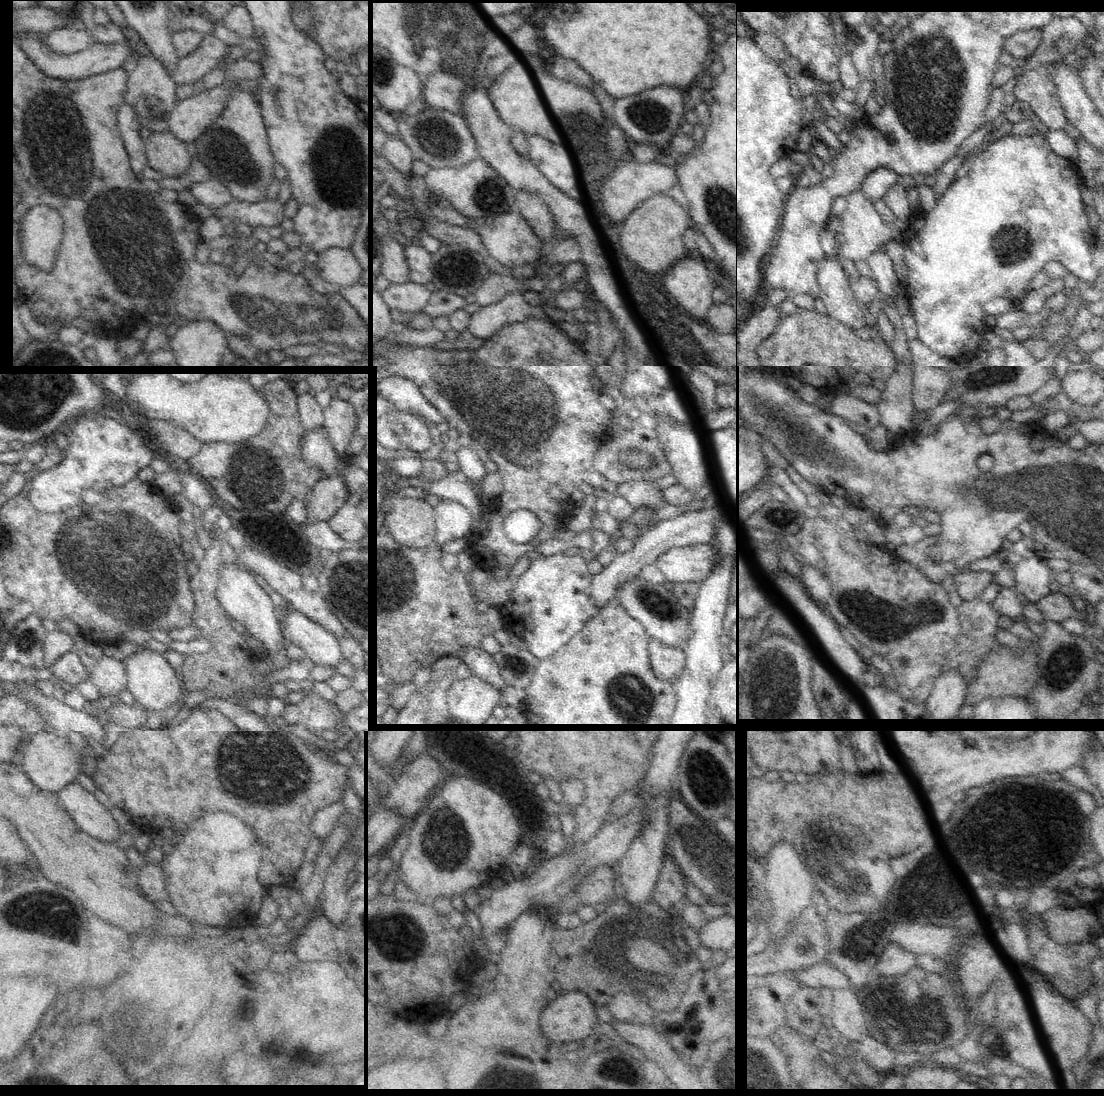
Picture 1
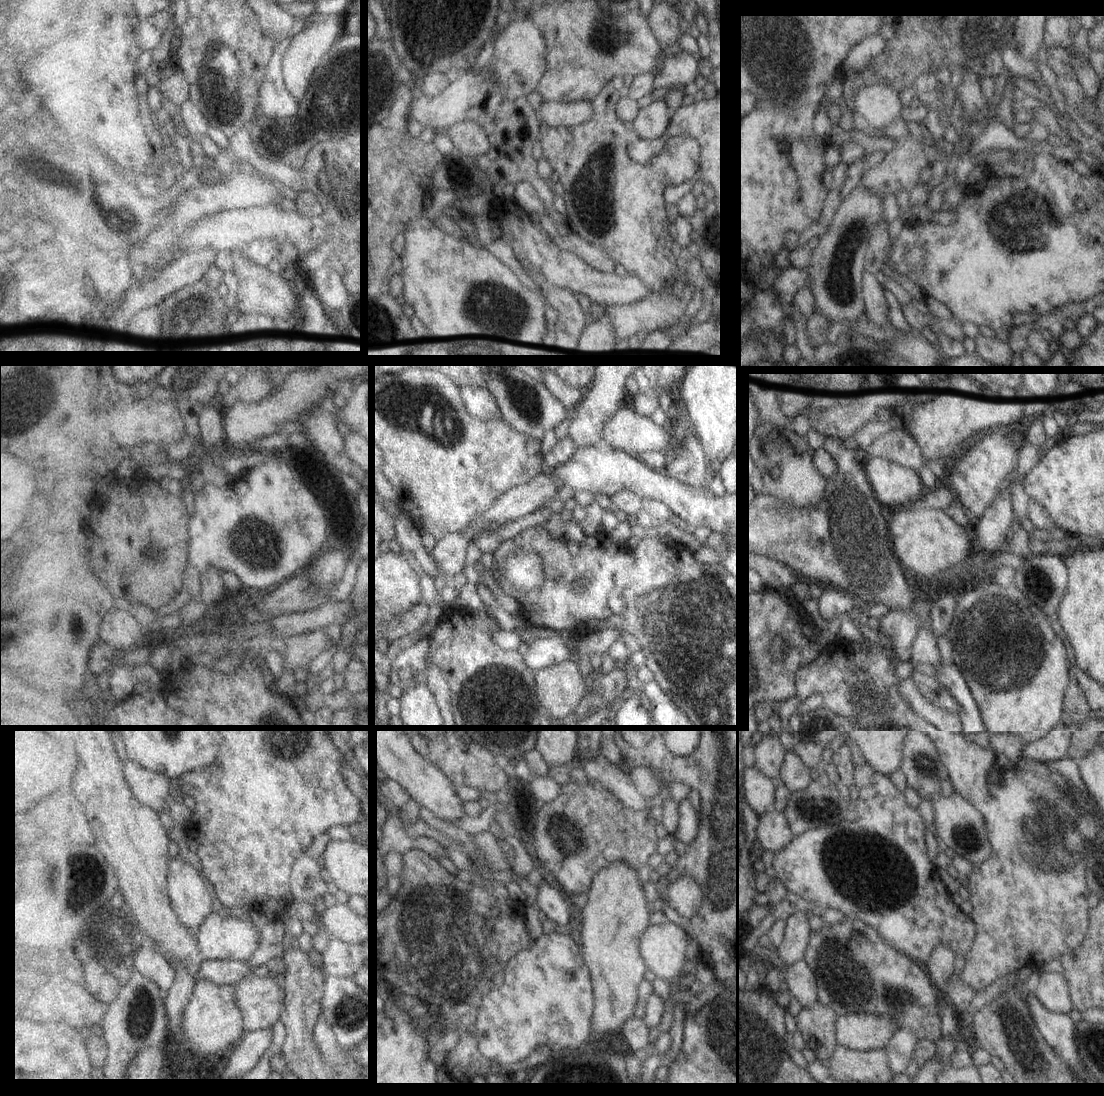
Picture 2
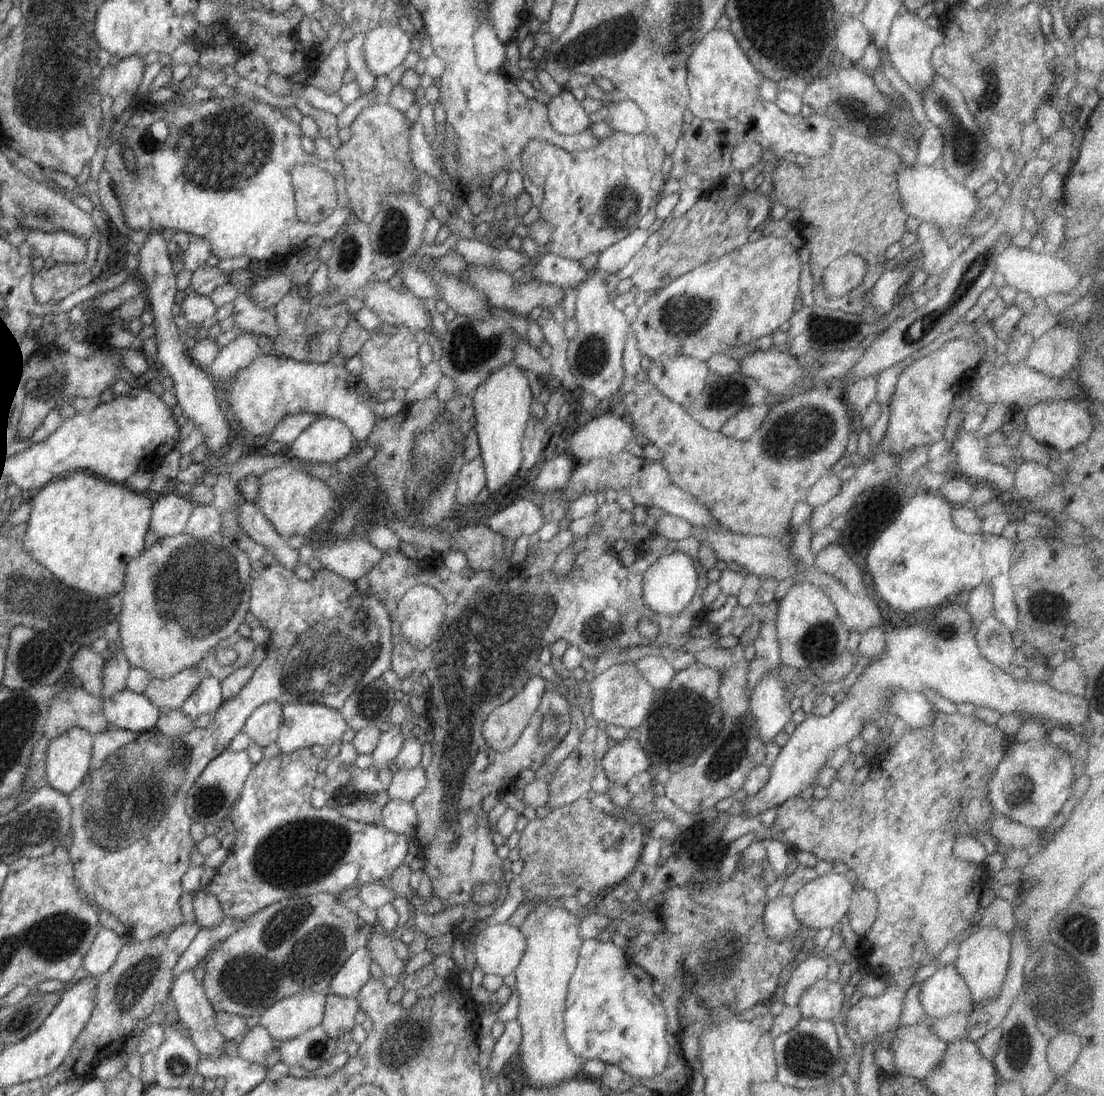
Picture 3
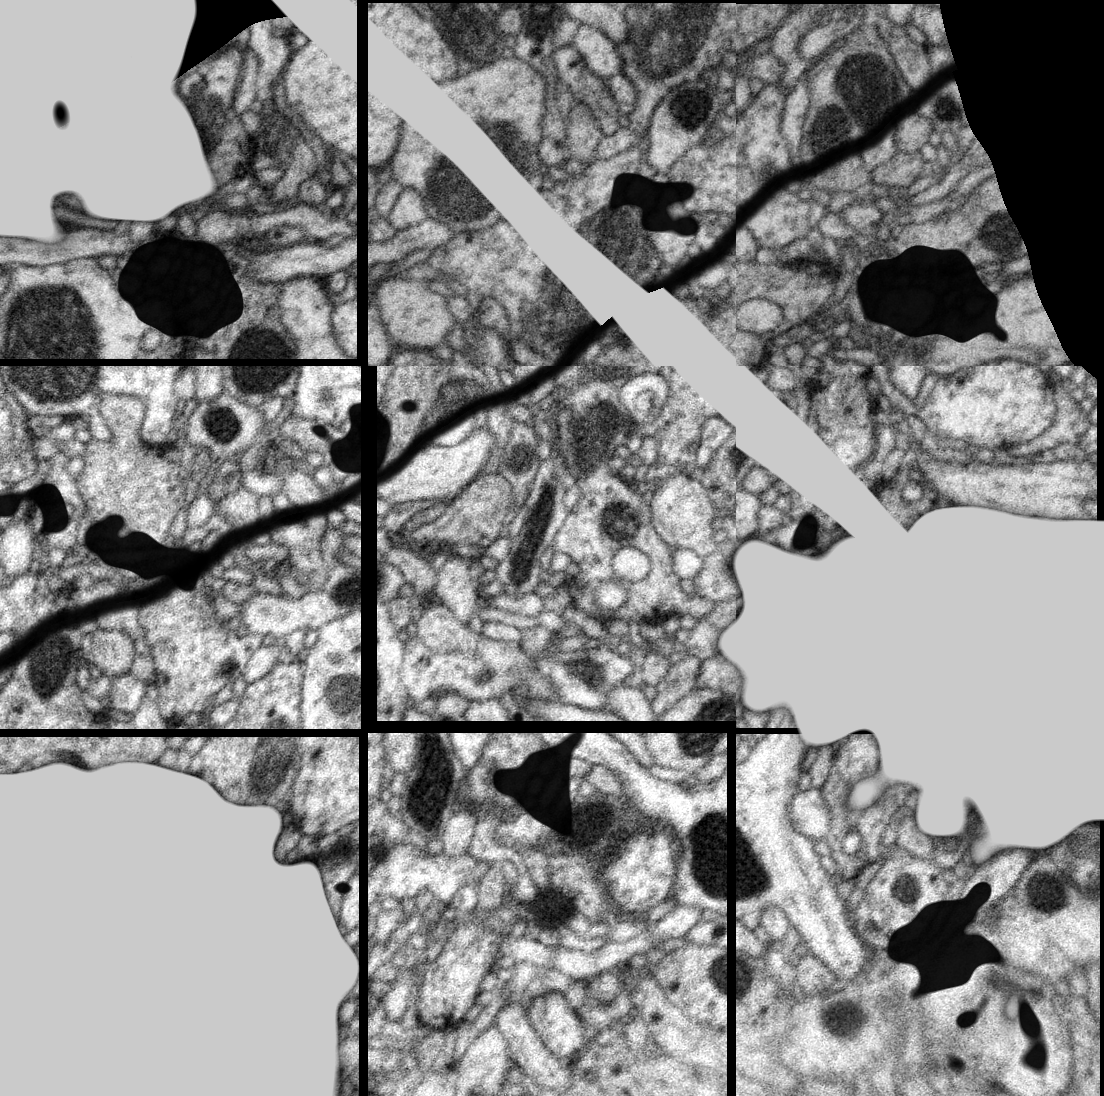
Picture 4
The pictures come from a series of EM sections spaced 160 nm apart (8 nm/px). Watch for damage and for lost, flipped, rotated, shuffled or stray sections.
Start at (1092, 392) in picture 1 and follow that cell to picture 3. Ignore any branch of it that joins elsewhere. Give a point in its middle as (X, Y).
(385, 48)

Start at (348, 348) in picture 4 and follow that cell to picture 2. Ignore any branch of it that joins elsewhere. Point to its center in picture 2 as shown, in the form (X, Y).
(897, 486)

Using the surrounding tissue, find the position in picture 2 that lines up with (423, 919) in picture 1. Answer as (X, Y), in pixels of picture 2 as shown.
(187, 538)

